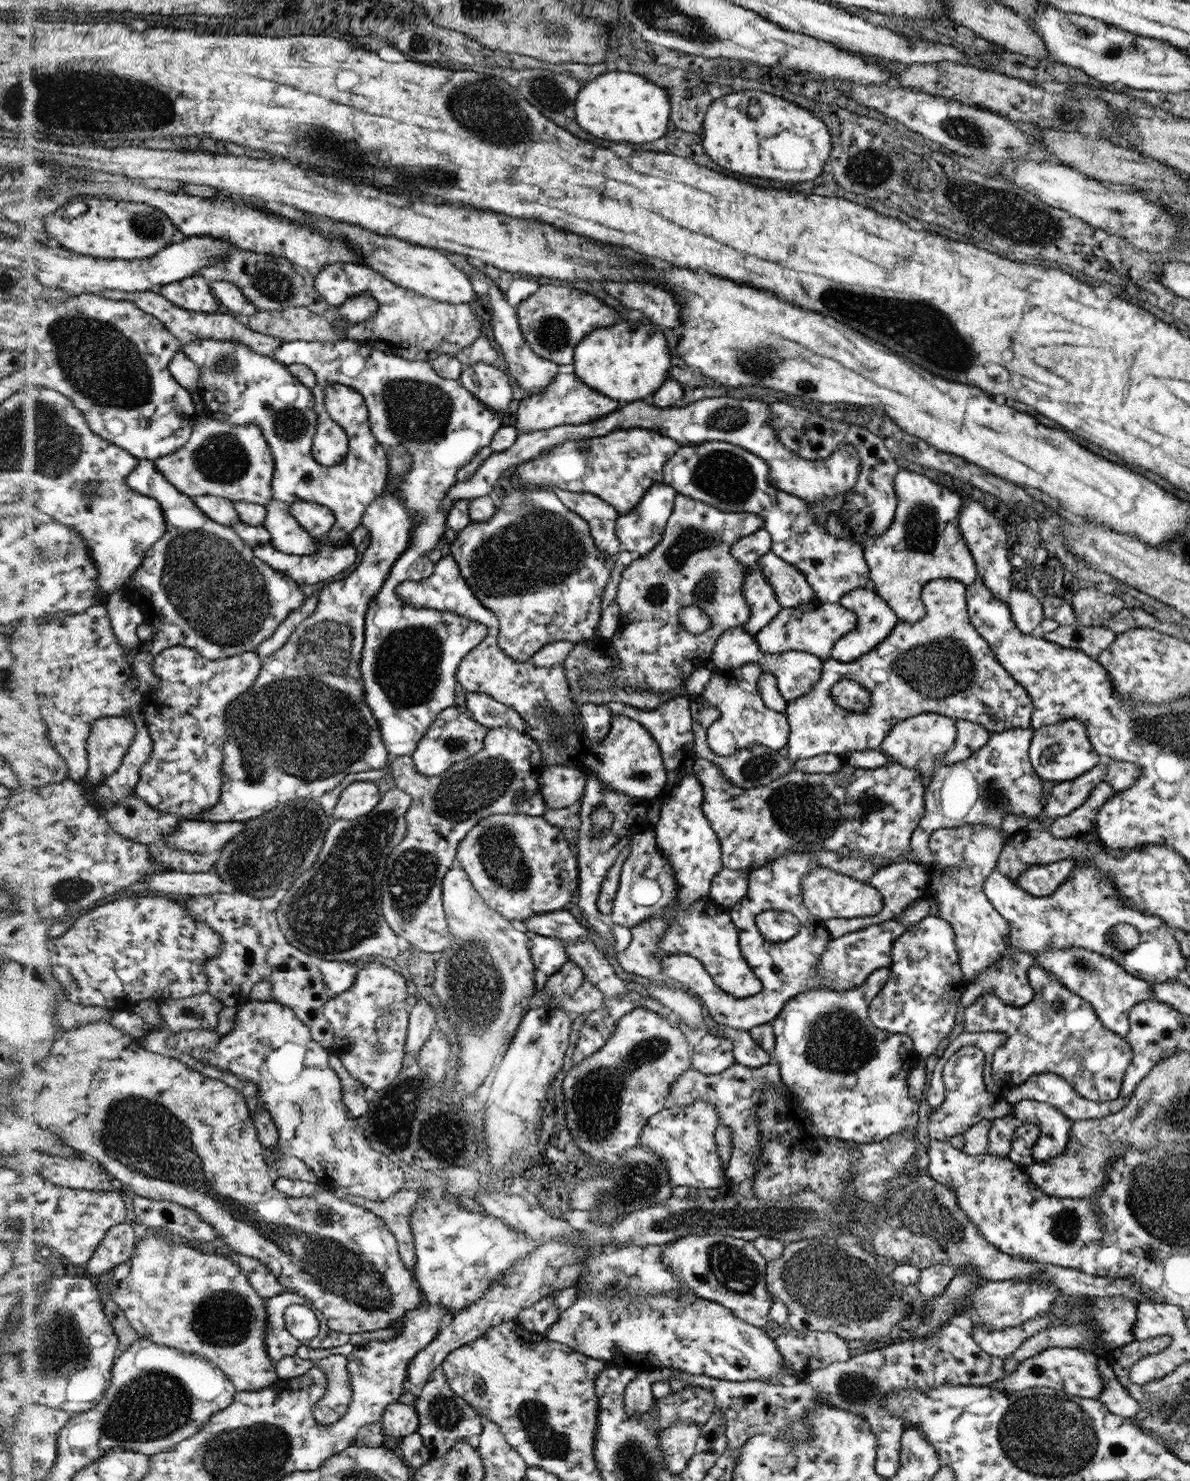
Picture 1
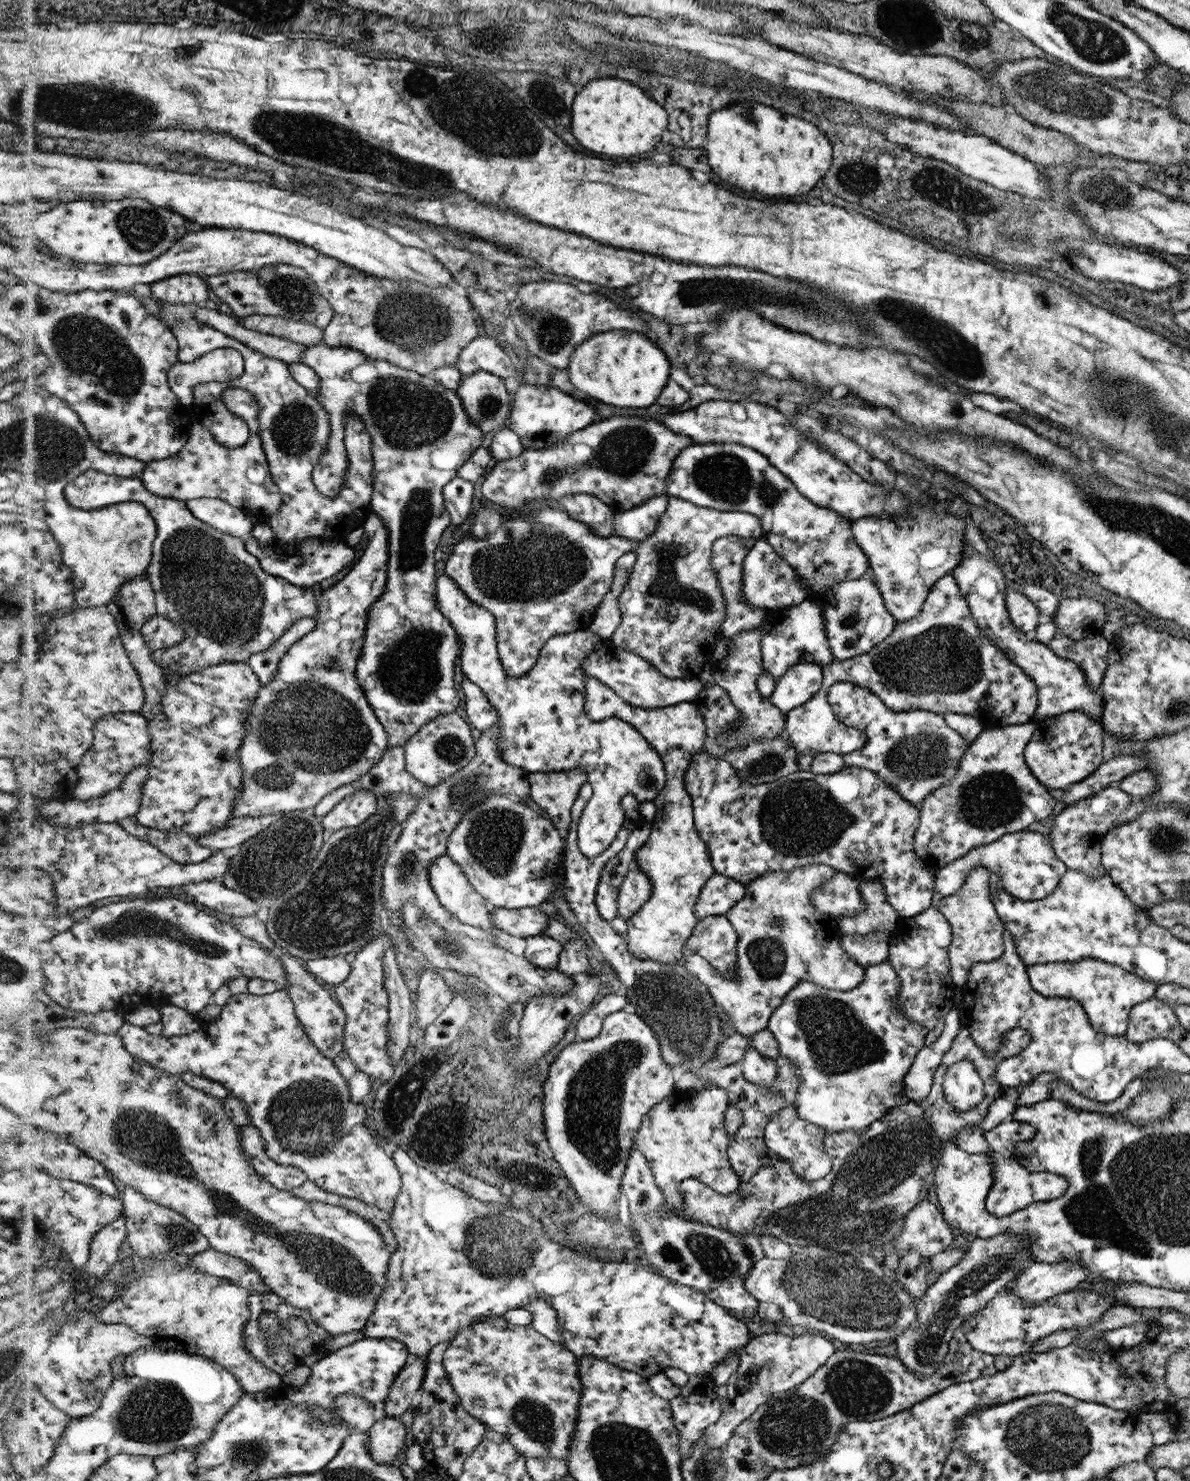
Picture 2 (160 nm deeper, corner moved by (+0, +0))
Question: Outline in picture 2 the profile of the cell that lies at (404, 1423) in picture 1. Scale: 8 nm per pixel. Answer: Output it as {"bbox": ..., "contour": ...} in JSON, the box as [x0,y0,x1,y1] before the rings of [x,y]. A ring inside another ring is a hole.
{"bbox":[367,1416,405,1462],"contour":[[[382,1416],[367,1430],[368,1456],[378,1462],[391,1462],[405,1447],[405,1428],[395,1416]]]}

